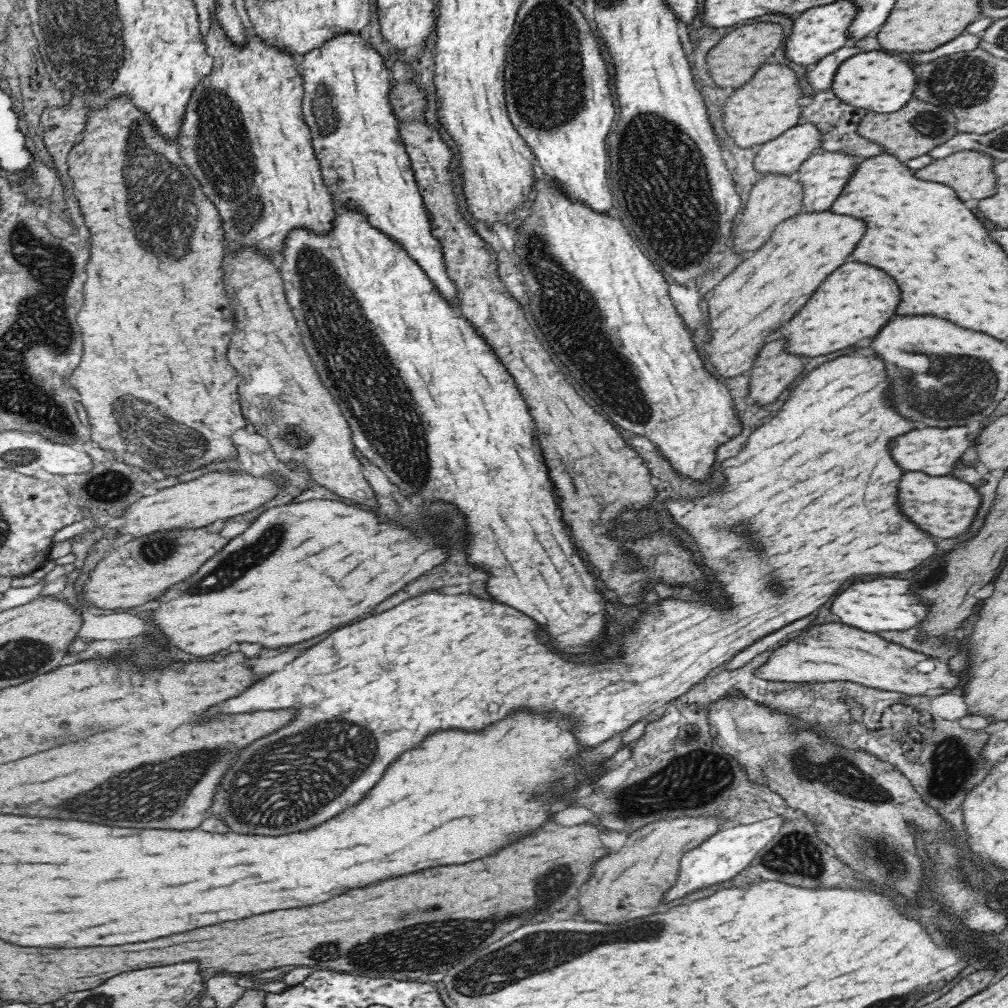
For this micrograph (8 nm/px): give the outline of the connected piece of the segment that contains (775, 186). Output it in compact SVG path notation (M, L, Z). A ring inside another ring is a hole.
M768 174L760 179L752 188L742 218L734 222L732 251L744 251L750 255L757 251L785 220L801 212L801 199L804 198L802 183L794 175Z

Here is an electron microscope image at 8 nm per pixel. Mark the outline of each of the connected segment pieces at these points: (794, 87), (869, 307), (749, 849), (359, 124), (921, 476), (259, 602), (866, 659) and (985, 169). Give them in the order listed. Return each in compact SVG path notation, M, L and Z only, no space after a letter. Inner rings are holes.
M766 64L744 86L732 90L722 112L722 123L732 142L742 148L764 144L798 125L804 94L798 83L798 74L782 64Z
M862 262L842 264L836 272L820 284L812 300L780 328L780 334L788 338L788 352L800 356L822 356L842 348L848 348L862 338L876 336L888 320L896 314L900 304L900 288L886 272Z
M772 816L766 820L758 820L754 824L740 824L727 828L720 828L716 834L709 836L700 846L688 850L680 862L677 880L664 894L662 903L669 903L677 898L684 898L689 893L706 889L716 884L734 879L739 873L745 874L745 869L754 856L764 847L768 847L768 842L775 840L775 836L780 834L780 830L785 823L783 816Z
M344 32L320 48L299 59L303 78L303 117L309 126L316 158L319 160L324 184L331 192L333 204L352 206L356 212L363 212L367 221L380 232L394 238L428 275L448 304L459 306L456 286L446 272L440 241L432 235L430 215L424 207L418 183L404 141L400 138L398 119L390 106L391 72L385 67L384 59L374 50L366 47L359 34Z
M906 472L898 486L898 500L902 512L916 522L922 530L940 538L956 538L968 532L976 512L982 504L978 490L970 484L948 478L948 476L928 476L924 472Z
M314 499L296 504L284 504L265 510L260 516L251 521L245 532L242 532L234 539L230 539L230 542L227 542L226 546L219 550L216 556L206 560L202 564L202 568L194 576L190 576L188 580L182 580L180 584L174 584L172 588L168 588L168 592L164 592L164 596L160 596L160 600L156 600L158 606L152 610L152 622L154 622L154 626L162 628L160 632L168 638L168 642L176 644L176 648L180 648L180 650L184 650L188 654L194 654L194 656L216 654L220 650L226 650L234 642L238 642L238 644L242 644L242 642L260 644L264 648L290 646L290 644L298 644L298 642L310 640L310 638L314 638L318 634L324 634L324 632L328 632L328 630L332 630L336 626L350 624L354 618L370 612L382 600L386 600L388 596L392 596L394 592L404 588L410 580L414 580L420 574L426 574L430 568L438 566L446 558L446 552L448 552L446 544L442 542L442 536L438 536L438 534L436 534L436 540L428 540L428 538L422 538L422 536L410 536L402 526L390 524L390 520L376 518L374 512L360 510L360 508L354 508L354 506L346 506L342 502Z
M819 624L815 626L809 625L804 630L787 638L783 643L772 650L772 654L768 656L766 664L762 664L754 672L756 677L776 682L793 682L793 683L819 683L848 681L870 688L892 690L907 694L908 696L923 696L942 692L944 688L954 688L960 684L960 676L956 672L950 670L948 664L940 659L929 657L921 652L913 651L901 644L894 644L873 632L866 632L859 628L848 628L846 624ZM922 660L930 660L934 663L932 672L922 673L918 671L918 662Z
M963 150L955 152L946 158L935 159L930 166L925 166L916 172L920 180L930 180L930 182L940 182L948 184L956 190L960 200L982 200L988 196L996 195L996 174L994 174L994 164L996 161L988 153L976 150Z

